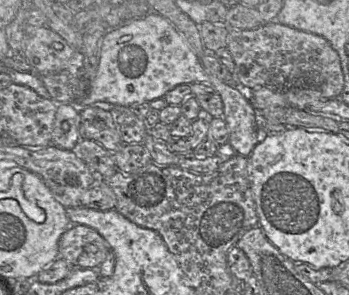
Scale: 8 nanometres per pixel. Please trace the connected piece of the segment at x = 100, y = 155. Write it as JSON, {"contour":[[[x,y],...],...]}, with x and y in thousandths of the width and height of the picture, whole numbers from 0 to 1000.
{"contour":[[[229,471],[209,512],[284,607],[307,607],[335,580],[327,515],[269,475]]]}

